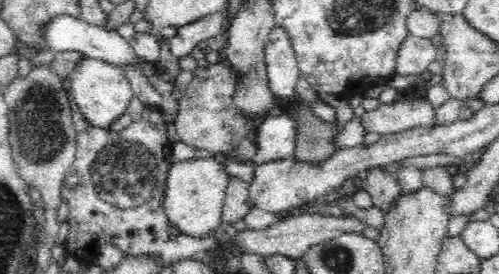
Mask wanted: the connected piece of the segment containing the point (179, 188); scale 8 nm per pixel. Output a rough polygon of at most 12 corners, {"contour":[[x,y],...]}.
{"contour":[[228,151],[174,162],[163,205],[180,235],[224,223]]}

